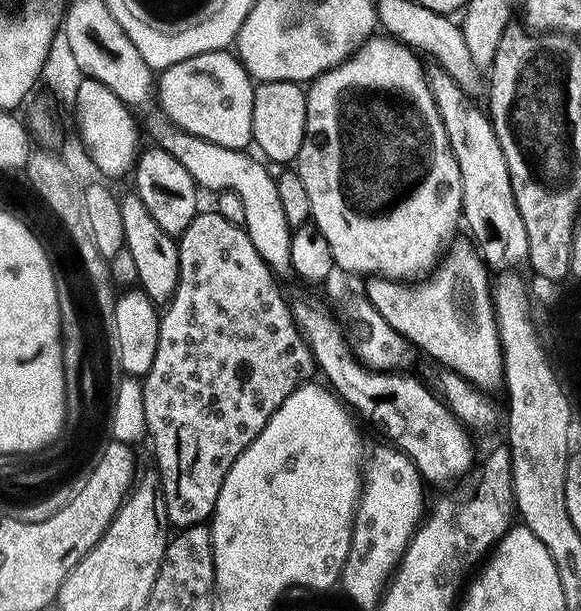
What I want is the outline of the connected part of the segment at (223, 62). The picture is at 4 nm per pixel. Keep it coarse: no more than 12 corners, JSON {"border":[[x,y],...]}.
{"border":[[228,50],[158,78],[177,130],[245,149],[254,80]]}

